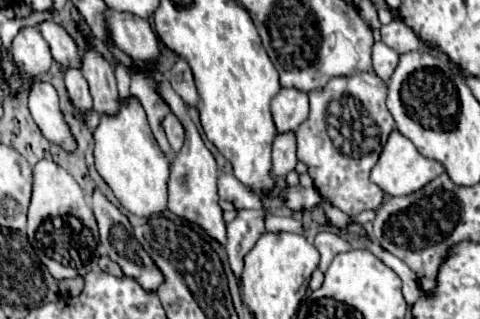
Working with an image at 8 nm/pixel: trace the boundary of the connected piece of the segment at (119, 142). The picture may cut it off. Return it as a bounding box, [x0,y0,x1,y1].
[94,95,170,217]

